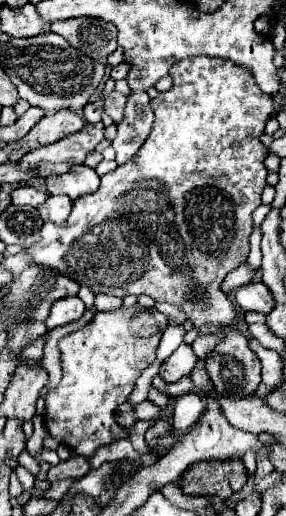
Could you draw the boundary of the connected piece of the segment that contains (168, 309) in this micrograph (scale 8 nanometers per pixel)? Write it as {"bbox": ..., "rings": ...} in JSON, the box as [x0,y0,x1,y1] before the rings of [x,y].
{"bbox":[156,303,186,325],"rings":[[[156,303],[156,309],[162,311],[176,325],[182,325],[186,321],[186,313],[182,309],[178,309],[176,305],[172,305],[172,303]]]}

